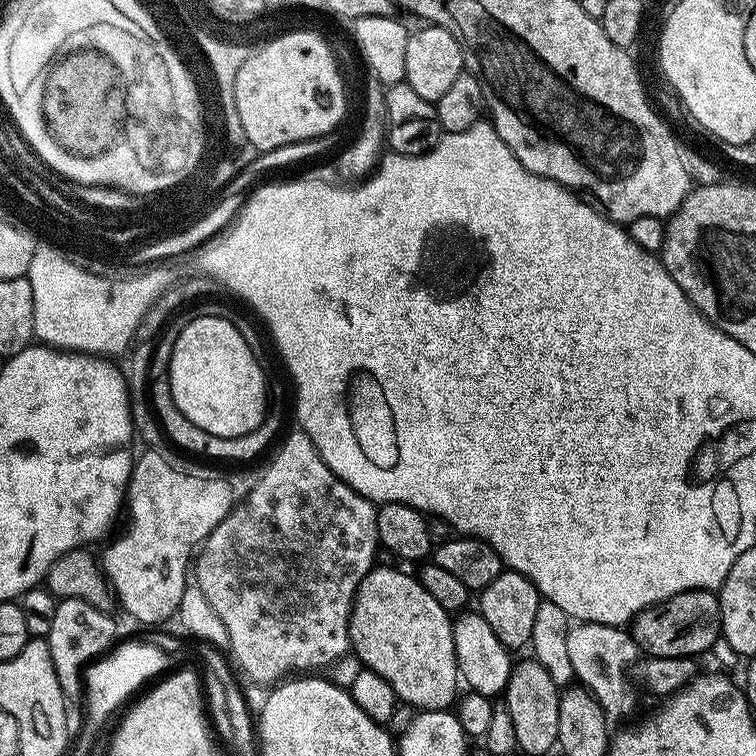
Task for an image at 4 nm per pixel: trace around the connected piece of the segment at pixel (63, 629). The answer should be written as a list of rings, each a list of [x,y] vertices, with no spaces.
[[[60,600],[54,610],[54,622],[52,623],[50,634],[46,637],[50,646],[50,658],[54,658],[54,670],[58,674],[58,682],[66,690],[81,687],[82,673],[86,666],[105,655],[113,647],[116,636],[116,624],[113,617],[107,612],[99,612],[94,606],[90,606],[81,600]]]

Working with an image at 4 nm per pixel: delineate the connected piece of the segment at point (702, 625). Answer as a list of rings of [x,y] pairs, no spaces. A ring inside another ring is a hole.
[[[691,588],[685,592],[674,594],[670,599],[661,604],[650,604],[647,608],[635,613],[630,620],[630,635],[637,649],[645,657],[658,659],[699,657],[699,652],[704,652],[715,640],[722,636],[720,626],[720,597],[715,591],[706,588]]]

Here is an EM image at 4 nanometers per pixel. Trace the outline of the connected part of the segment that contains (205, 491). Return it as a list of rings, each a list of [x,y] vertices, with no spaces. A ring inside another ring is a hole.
[[[160,452],[139,453],[132,466],[132,479],[128,482],[126,506],[132,510],[132,525],[121,540],[116,540],[102,555],[102,567],[119,605],[136,620],[144,624],[160,624],[177,615],[180,599],[186,587],[184,575],[190,572],[190,557],[194,549],[218,525],[234,507],[232,488],[220,476],[199,476],[196,472],[183,472],[175,468]]]

